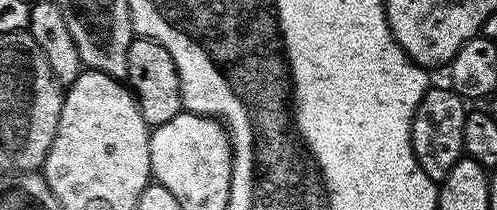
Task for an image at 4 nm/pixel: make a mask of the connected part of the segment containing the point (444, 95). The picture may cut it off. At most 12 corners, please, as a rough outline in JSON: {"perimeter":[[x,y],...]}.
{"perimeter":[[433,85],[412,117],[412,151],[441,183],[465,157],[469,107]]}

